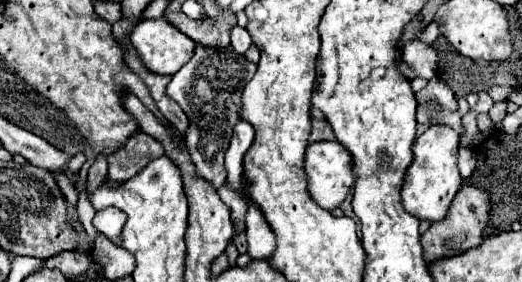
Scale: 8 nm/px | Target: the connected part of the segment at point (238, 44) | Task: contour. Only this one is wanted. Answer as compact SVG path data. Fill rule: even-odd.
M238 24L230 28L230 40L232 40L234 52L238 52L238 54L244 54L250 48L250 44L252 44L252 38L250 38L248 30L238 26Z

